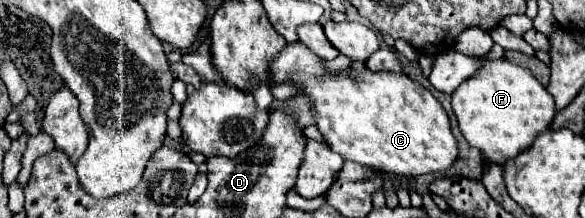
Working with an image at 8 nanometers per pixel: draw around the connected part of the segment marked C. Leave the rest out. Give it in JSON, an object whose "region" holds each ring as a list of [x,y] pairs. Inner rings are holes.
{"region":[[[301,42],[287,44],[281,56],[271,64],[271,80],[273,82],[287,82],[293,80],[303,94],[309,94],[313,100],[315,110],[315,124],[319,126],[321,134],[329,148],[343,156],[343,160],[353,160],[365,168],[375,172],[389,172],[399,176],[419,176],[419,174],[433,174],[447,170],[459,156],[457,140],[451,132],[449,116],[443,106],[433,98],[433,94],[411,80],[407,74],[391,74],[391,72],[371,72],[365,68],[365,76],[359,80],[347,74],[331,74],[323,68],[323,62],[315,60],[313,52],[305,48]]]}

